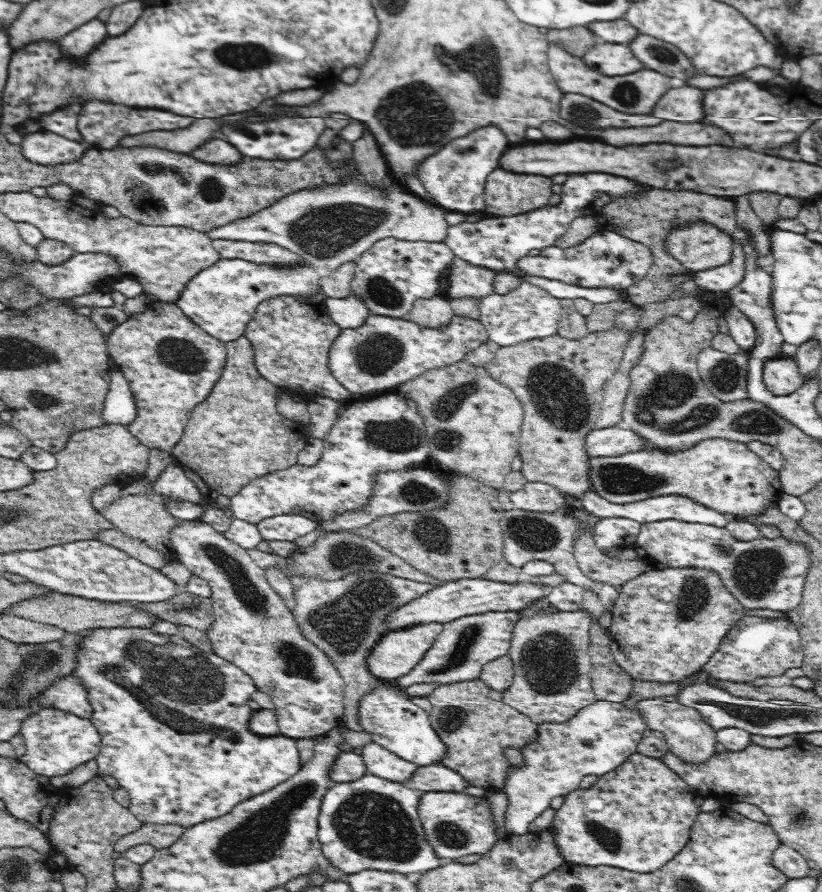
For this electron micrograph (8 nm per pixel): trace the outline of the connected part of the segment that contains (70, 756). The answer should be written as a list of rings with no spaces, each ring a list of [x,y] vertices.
[[[40,709],[23,722],[21,735],[24,737],[26,753],[18,758],[36,774],[62,776],[79,764],[96,759],[100,753],[101,736],[89,719],[76,717],[64,710]]]

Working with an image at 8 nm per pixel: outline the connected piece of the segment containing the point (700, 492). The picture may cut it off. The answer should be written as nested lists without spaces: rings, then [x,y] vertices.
[[[722,438],[703,440],[685,451],[640,450],[616,457],[590,457],[589,463],[592,490],[616,504],[680,494],[724,514],[758,516],[783,493],[778,471],[745,443]]]

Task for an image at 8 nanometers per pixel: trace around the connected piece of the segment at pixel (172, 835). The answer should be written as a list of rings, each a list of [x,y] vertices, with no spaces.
[[[143,825],[136,832],[119,838],[114,844],[114,850],[124,852],[140,844],[149,844],[157,850],[168,848],[182,836],[184,831],[183,827],[177,825]]]

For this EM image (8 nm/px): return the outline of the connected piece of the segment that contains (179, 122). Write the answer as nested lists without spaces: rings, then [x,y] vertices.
[[[92,102],[92,106],[84,106],[80,112],[80,134],[88,144],[96,149],[112,150],[121,146],[120,140],[128,135],[147,133],[148,131],[169,131],[174,128],[186,128],[194,124],[194,118],[186,118],[180,114],[168,114],[168,110],[116,110],[116,106],[104,106],[104,102]]]

